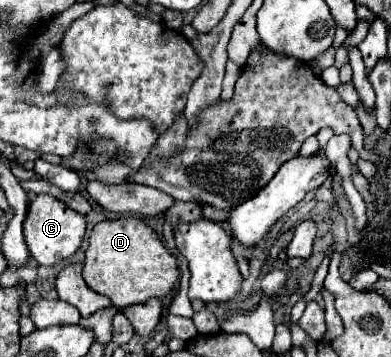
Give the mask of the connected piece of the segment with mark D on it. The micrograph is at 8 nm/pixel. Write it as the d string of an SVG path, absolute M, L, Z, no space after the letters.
M125 217L95 225L85 253L83 277L89 289L109 297L115 307L125 309L151 297L167 297L179 285L179 265L149 225L141 219Z

